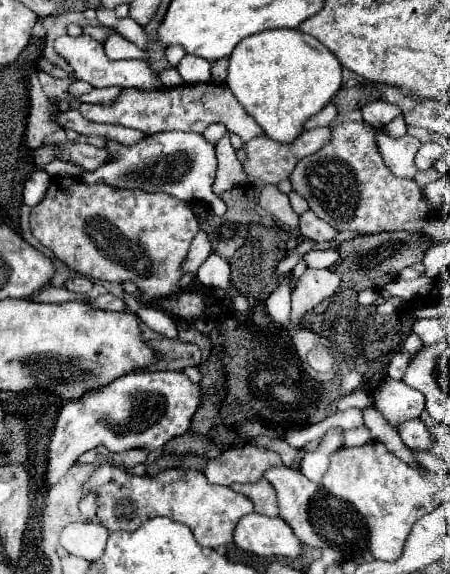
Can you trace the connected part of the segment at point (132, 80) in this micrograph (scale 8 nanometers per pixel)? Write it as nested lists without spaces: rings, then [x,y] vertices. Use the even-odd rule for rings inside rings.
[[[64,35],[54,41],[56,53],[60,53],[72,67],[74,75],[82,81],[88,81],[92,87],[110,87],[110,85],[120,85],[120,87],[138,87],[138,89],[158,89],[162,87],[158,81],[158,73],[152,71],[144,61],[138,59],[124,59],[124,61],[110,61],[104,53],[102,43],[92,39],[90,35]]]

